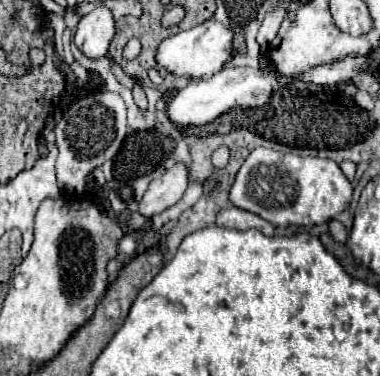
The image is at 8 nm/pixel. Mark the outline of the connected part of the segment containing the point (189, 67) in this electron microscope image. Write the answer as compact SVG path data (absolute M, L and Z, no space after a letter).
M206 20L204 24L172 34L164 38L156 50L156 62L168 74L182 76L182 78L210 78L218 74L232 50L232 30L216 20Z

